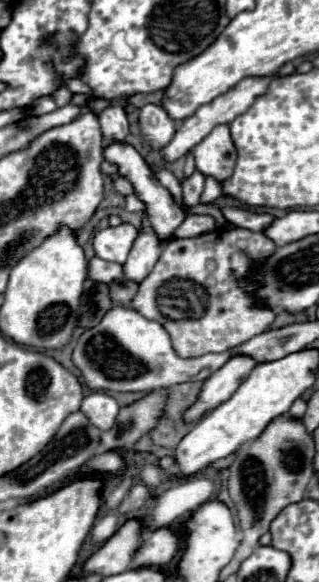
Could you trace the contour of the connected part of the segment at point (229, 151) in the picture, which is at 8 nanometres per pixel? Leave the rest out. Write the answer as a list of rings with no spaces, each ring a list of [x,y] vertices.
[[[226,124],[216,126],[198,146],[194,146],[192,152],[196,158],[196,168],[204,176],[212,176],[216,180],[226,180],[232,176],[238,154]]]

